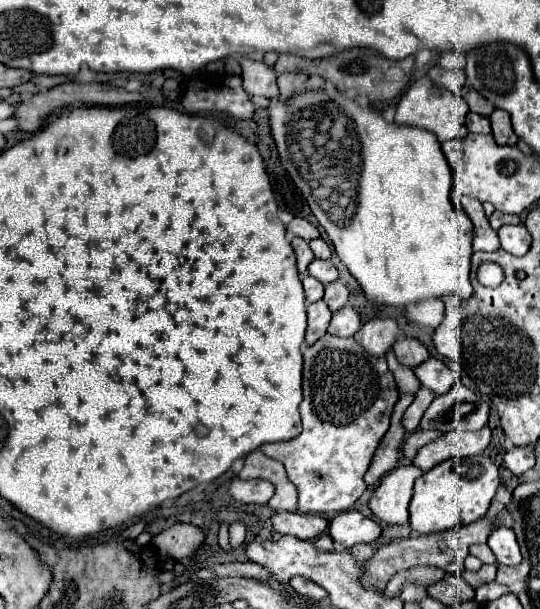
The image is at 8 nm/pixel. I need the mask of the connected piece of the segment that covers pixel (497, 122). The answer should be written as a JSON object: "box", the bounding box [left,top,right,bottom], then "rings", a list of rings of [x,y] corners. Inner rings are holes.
{"box":[491,110,517,144],"rings":[[[495,110],[491,116],[491,128],[493,128],[493,138],[497,144],[517,144],[517,134],[513,132],[511,128],[511,120],[509,120],[509,114],[503,112],[503,110]]]}

